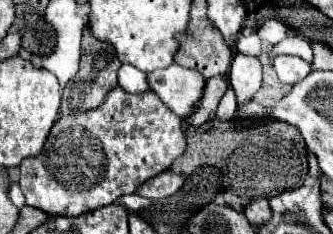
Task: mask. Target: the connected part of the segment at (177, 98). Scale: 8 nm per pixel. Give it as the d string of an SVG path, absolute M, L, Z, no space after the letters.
M176 63L164 69L146 73L148 89L154 91L178 117L194 111L204 93L204 77L198 71L184 69Z

